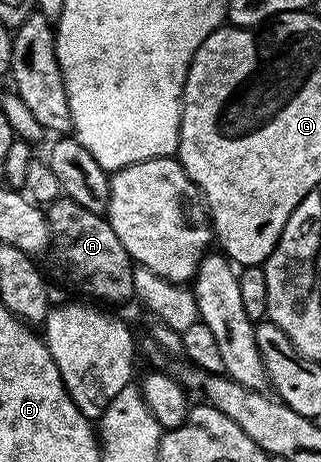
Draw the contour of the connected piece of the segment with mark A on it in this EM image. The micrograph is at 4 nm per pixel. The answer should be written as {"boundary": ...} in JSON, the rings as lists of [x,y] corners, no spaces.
{"boundary":[[[60,196],[47,207],[50,229],[51,254],[57,260],[61,273],[77,289],[89,297],[121,305],[134,296],[133,270],[135,262],[119,243],[119,235],[109,226],[108,220],[95,211],[87,211],[67,196]]]}

